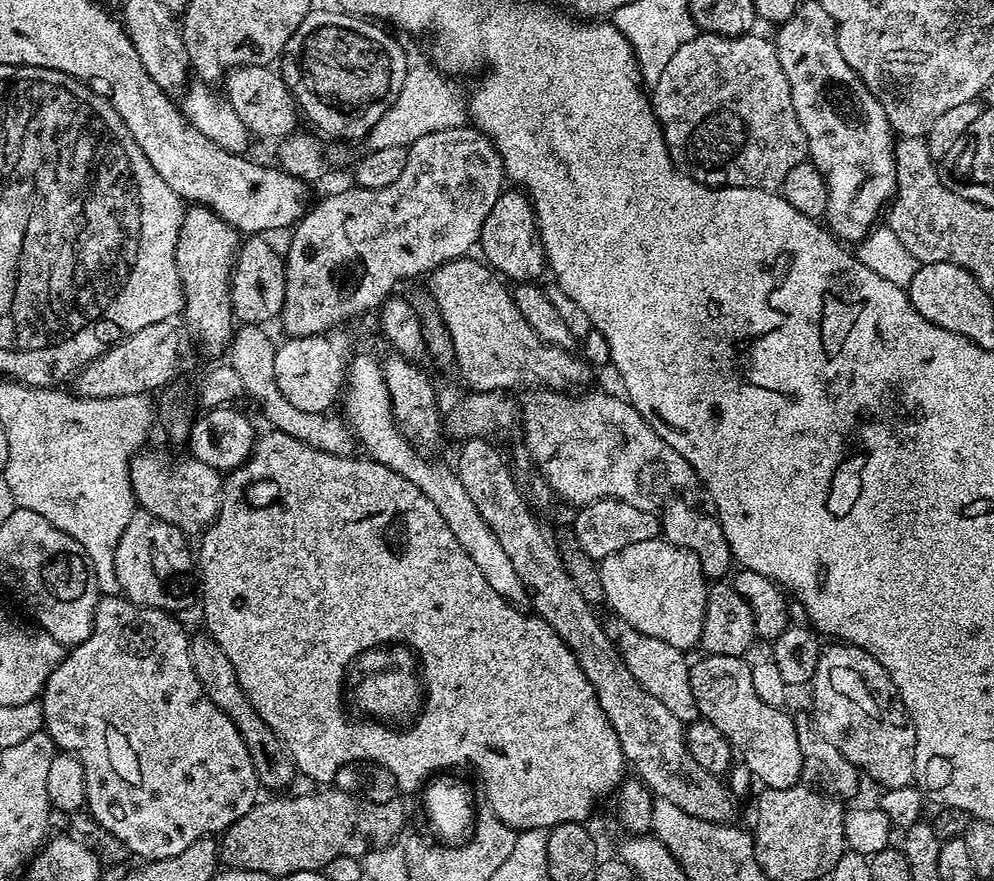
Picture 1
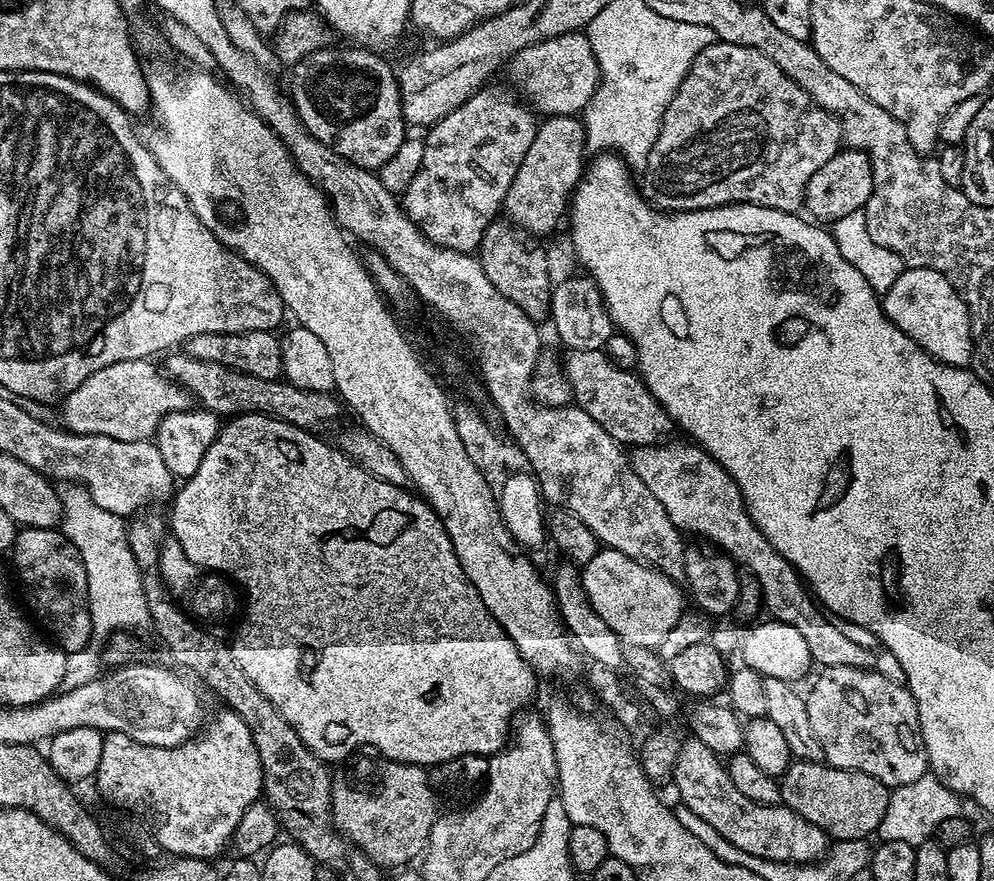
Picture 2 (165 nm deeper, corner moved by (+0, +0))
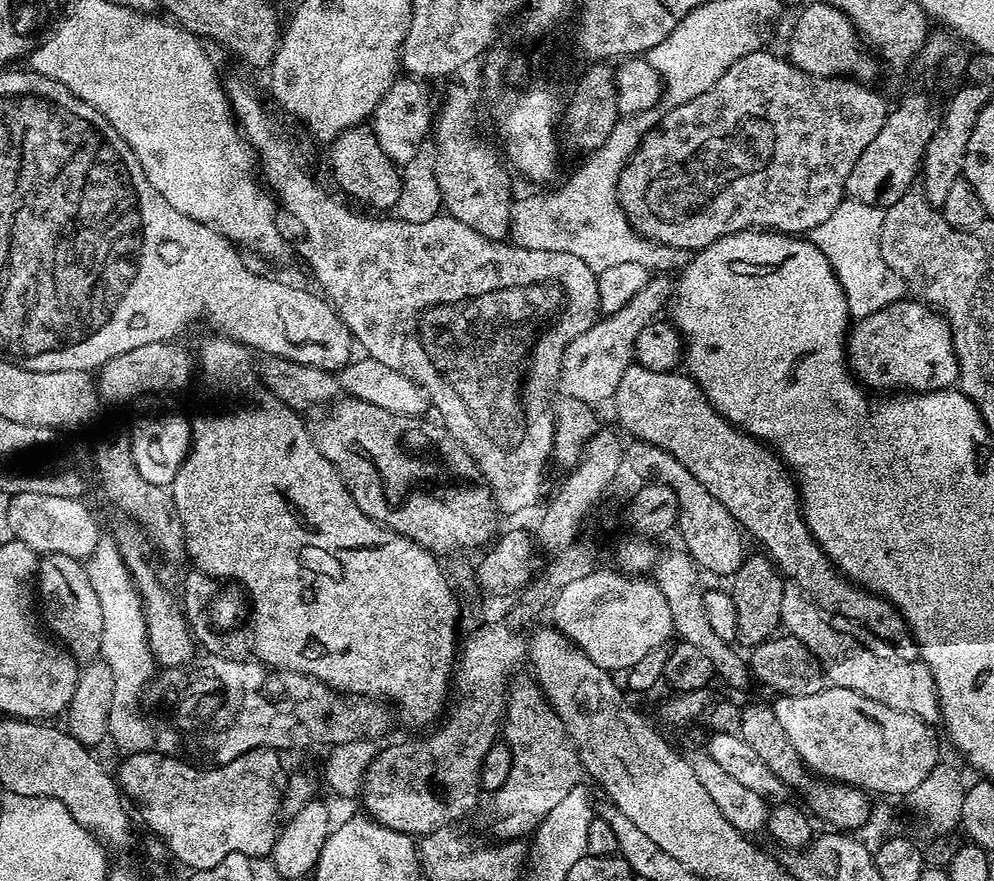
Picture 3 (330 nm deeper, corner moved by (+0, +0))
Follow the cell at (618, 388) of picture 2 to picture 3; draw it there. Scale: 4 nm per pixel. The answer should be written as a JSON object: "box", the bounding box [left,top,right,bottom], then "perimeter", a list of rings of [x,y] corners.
{"box":[614,362,920,660],"perimeter":[[[635,362],[629,364],[618,382],[614,397],[616,416],[620,419],[619,427],[631,439],[650,442],[678,458],[726,510],[736,519],[736,523],[749,537],[752,536],[761,544],[763,551],[772,564],[779,569],[780,575],[789,584],[796,584],[803,590],[805,596],[829,617],[841,616],[860,628],[865,628],[872,636],[877,636],[884,644],[892,644],[891,655],[897,660],[918,660],[920,651],[916,639],[908,631],[908,624],[902,614],[883,596],[875,596],[860,585],[851,583],[848,577],[841,574],[840,569],[829,560],[820,548],[820,543],[813,538],[804,521],[804,513],[800,510],[800,493],[796,481],[783,460],[776,455],[769,445],[758,441],[753,436],[747,436],[739,428],[733,426],[704,396],[704,391],[692,381],[692,377],[679,371],[655,372],[646,370]]]}

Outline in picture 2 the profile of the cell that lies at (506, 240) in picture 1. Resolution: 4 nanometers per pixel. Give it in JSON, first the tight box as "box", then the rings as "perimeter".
{"box":[503,116,586,237],"perimeter":[[[576,116],[547,117],[537,127],[522,166],[516,168],[514,182],[504,199],[503,215],[529,237],[554,231],[556,223],[563,216],[565,219],[570,197],[586,171],[584,152],[584,125]]]}

